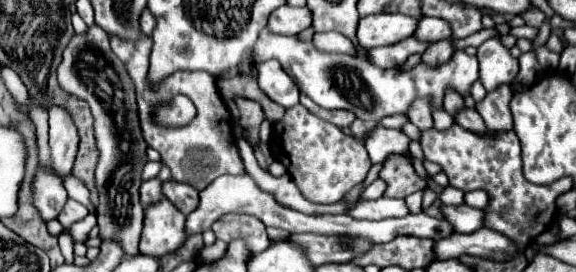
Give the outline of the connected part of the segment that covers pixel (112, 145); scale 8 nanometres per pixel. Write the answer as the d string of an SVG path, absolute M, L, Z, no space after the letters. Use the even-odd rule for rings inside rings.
M99 25L89 27L85 35L75 35L69 41L63 53L63 63L57 69L57 81L63 91L87 101L95 117L95 137L101 153L95 171L99 189L97 223L101 229L101 239L119 237L125 255L137 255L145 213L139 201L139 187L141 169L147 161L147 143L143 141L139 129L133 81L129 79L123 63L111 51L109 37Z

